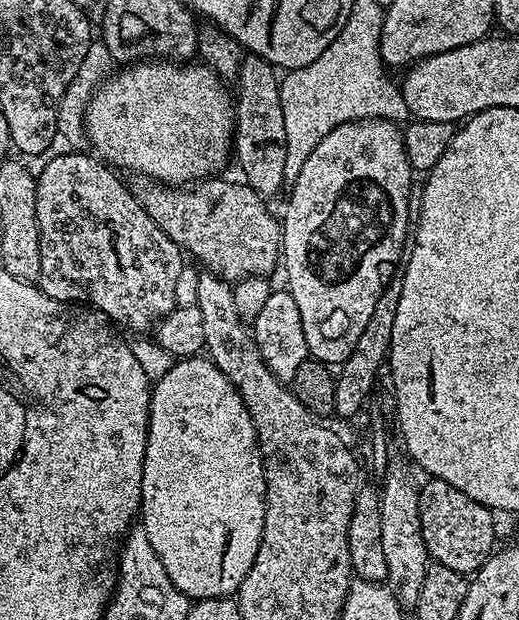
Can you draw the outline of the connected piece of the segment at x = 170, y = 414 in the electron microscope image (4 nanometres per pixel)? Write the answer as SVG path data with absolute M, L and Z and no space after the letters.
M196 355L176 360L167 375L154 382L151 390L145 463L141 479L141 499L143 500L141 528L145 531L145 535L149 535L149 543L153 543L153 551L157 551L157 559L161 559L161 567L165 567L165 575L169 575L177 591L181 591L192 602L238 594L245 575L249 575L249 567L253 567L253 559L257 559L257 551L265 527L266 496L267 480L263 474L263 457L259 454L259 436L255 433L253 419L241 395L237 395L233 383L229 383L229 379L225 379L225 375L221 375L219 368L206 356Z

